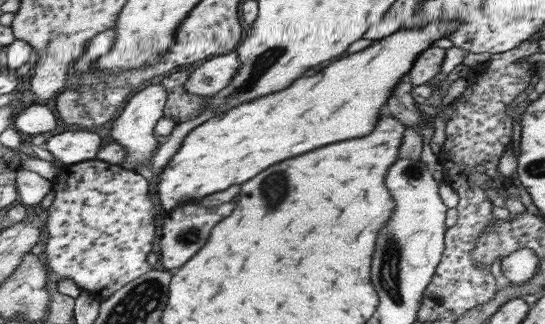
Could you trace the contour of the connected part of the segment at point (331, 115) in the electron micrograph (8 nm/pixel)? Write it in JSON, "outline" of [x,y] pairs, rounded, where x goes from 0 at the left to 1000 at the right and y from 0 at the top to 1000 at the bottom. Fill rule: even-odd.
{"outline":[[[800,59],[772,86],[736,86],[721,108],[692,120],[692,130],[666,154],[633,170],[633,182],[607,194],[607,207],[593,213],[578,238],[549,244],[549,256],[541,256],[541,269],[527,281],[512,281],[494,299],[466,306],[431,336],[422,336],[409,355],[391,358],[354,395],[338,426],[325,472],[292,528],[294,559],[284,574],[284,590],[294,611],[295,636],[308,660],[349,620],[365,623],[389,596],[413,590],[424,577],[424,565],[428,571],[453,565],[472,534],[486,528],[490,515],[512,497],[567,472],[574,460],[585,460],[585,454],[596,454],[618,435],[637,435],[637,429],[677,417],[695,373],[695,343],[706,336],[714,293],[721,287],[732,247],[754,219],[769,167],[789,148],[793,142],[789,133],[794,133],[798,120],[818,114],[826,96],[837,93],[839,80],[840,65],[833,59]]]}

